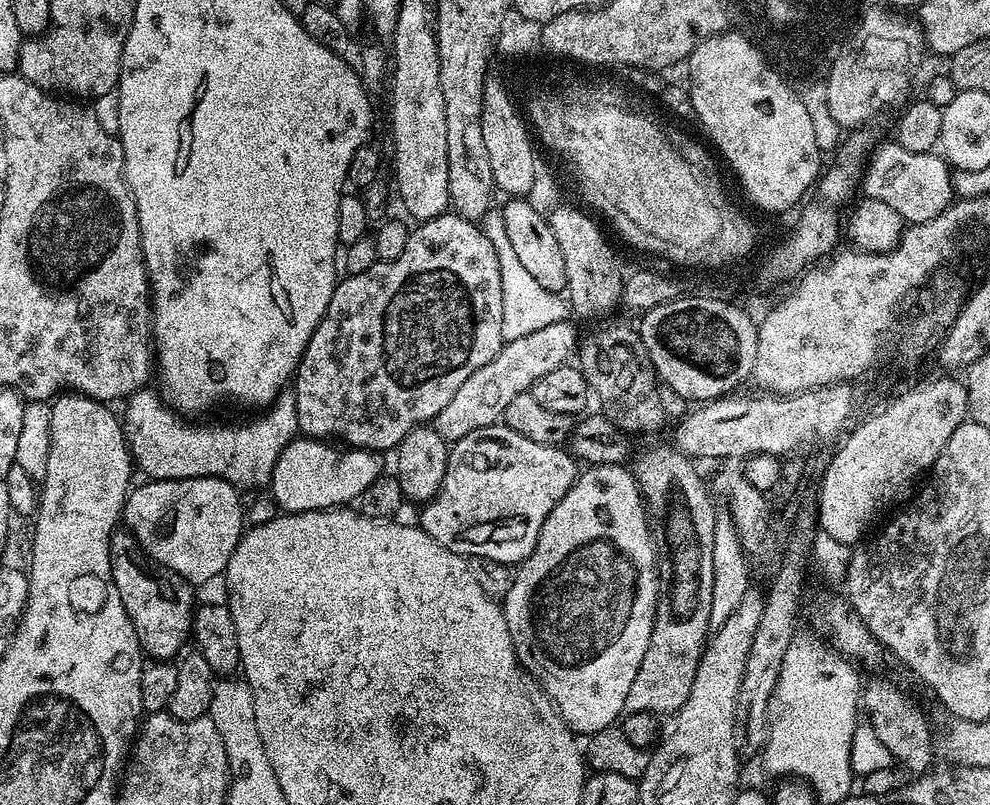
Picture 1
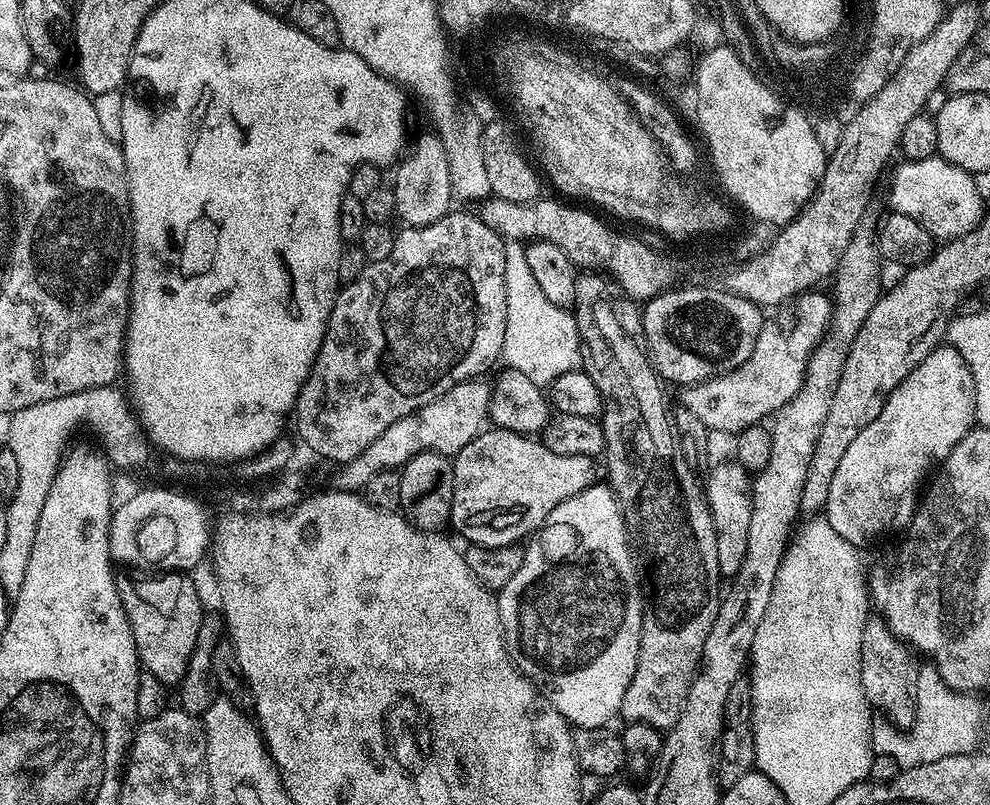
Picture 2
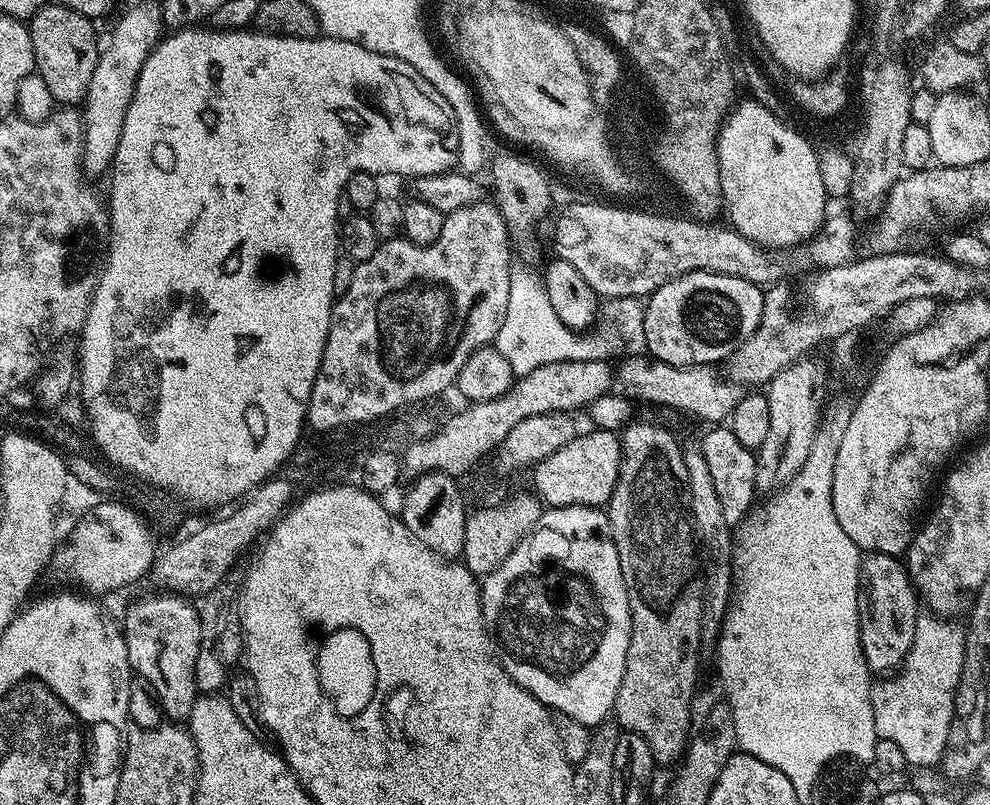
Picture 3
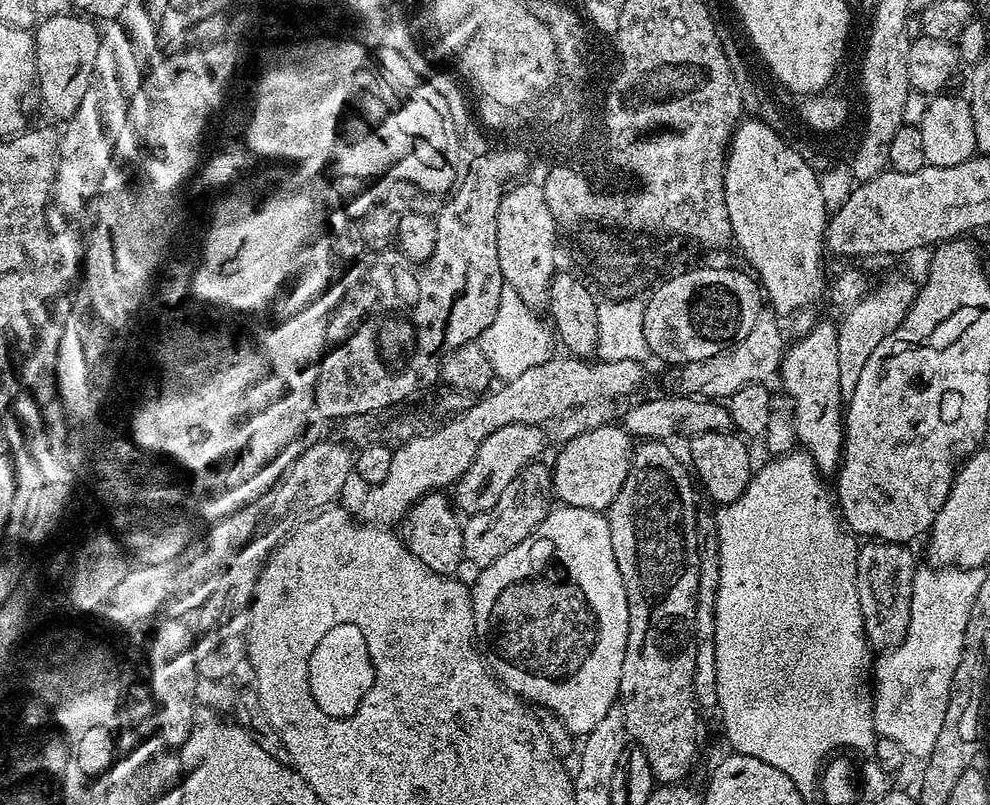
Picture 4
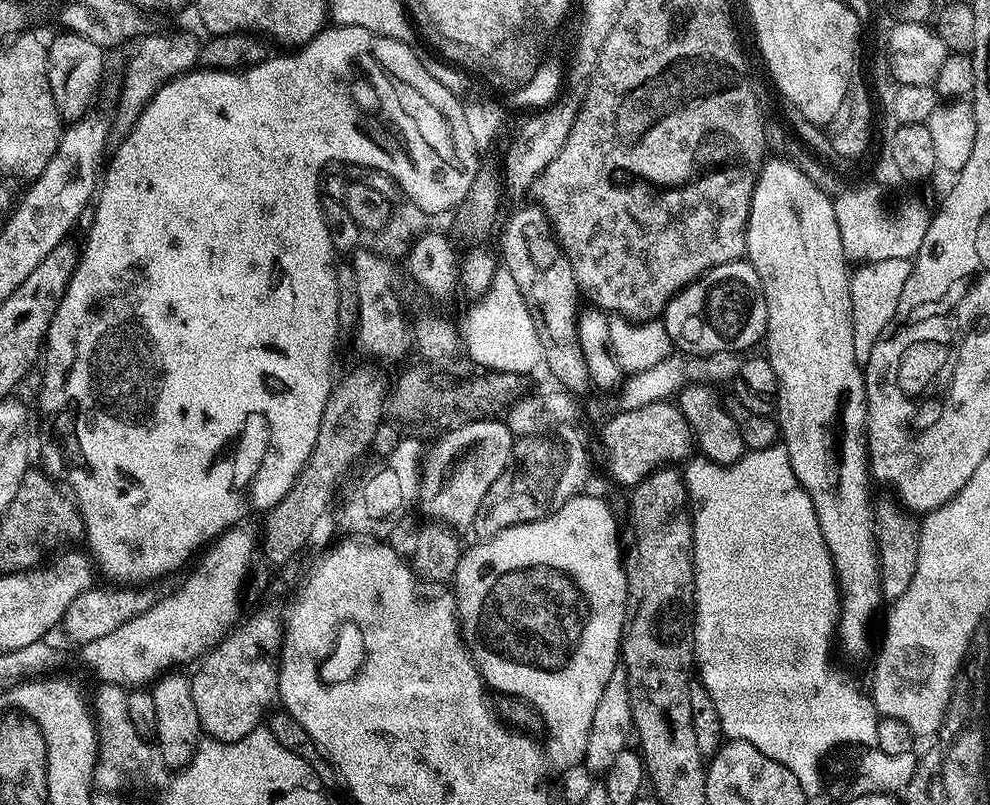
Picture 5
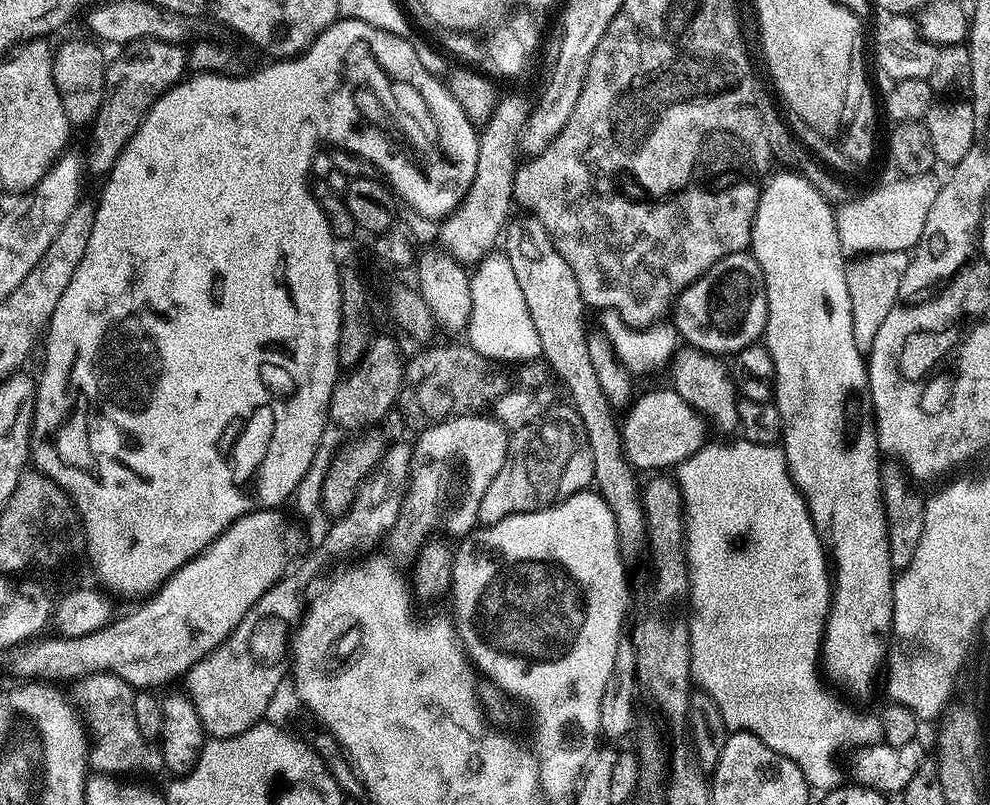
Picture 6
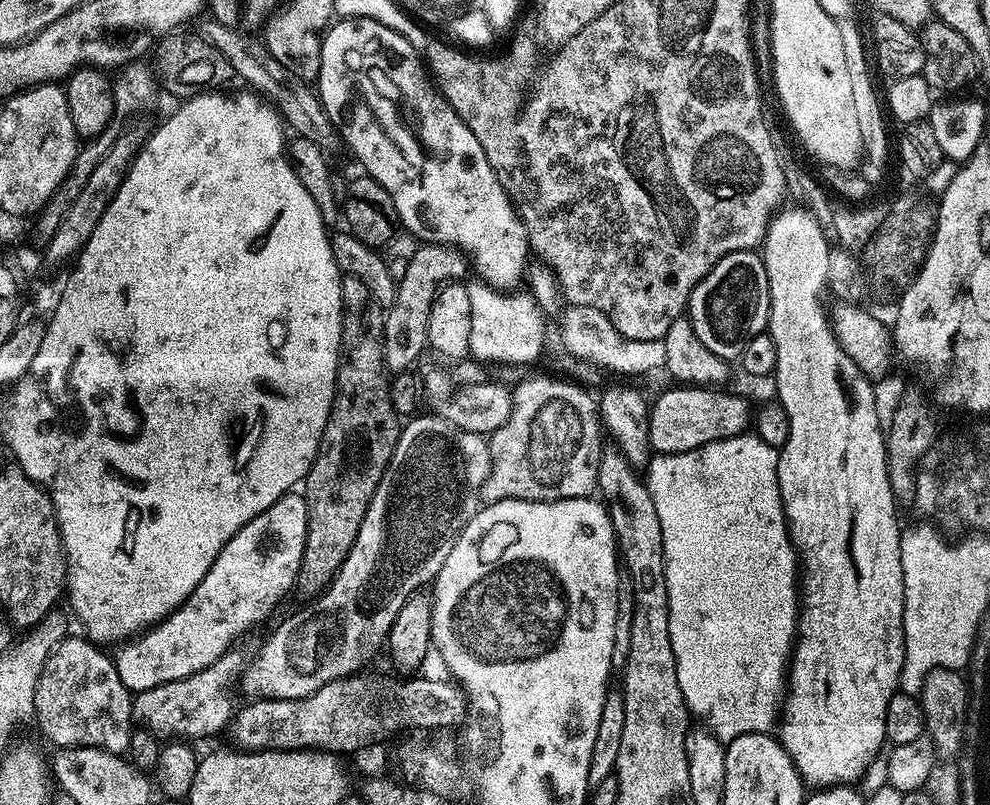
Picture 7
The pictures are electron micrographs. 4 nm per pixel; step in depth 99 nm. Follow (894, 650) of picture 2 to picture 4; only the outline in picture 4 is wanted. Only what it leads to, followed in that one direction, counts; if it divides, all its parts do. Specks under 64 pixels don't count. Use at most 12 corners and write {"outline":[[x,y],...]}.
{"outline":[[868,542],[856,552],[856,593],[873,649],[908,628],[911,547]]}

